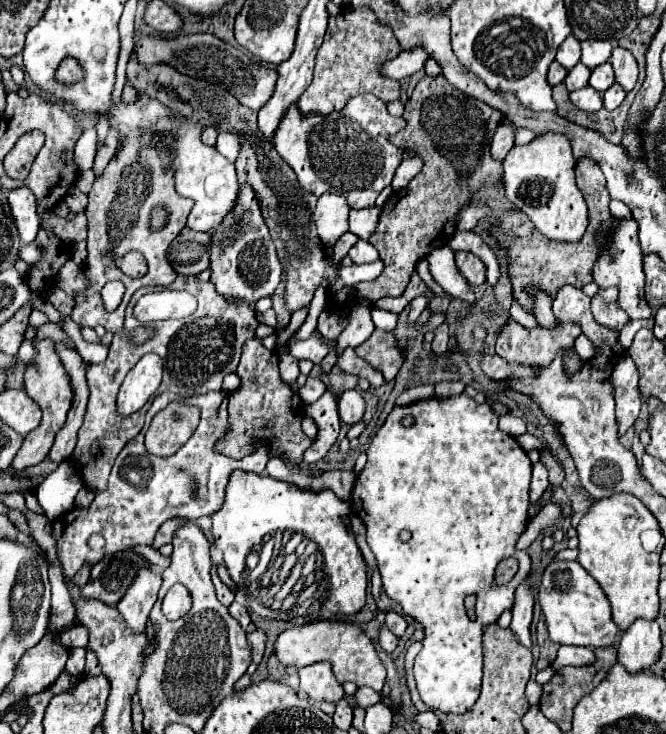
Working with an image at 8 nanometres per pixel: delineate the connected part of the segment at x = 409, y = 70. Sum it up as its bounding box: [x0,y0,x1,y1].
[382,47,428,79]

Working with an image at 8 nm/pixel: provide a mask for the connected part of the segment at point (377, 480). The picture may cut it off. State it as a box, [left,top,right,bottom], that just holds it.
[350,393,532,713]

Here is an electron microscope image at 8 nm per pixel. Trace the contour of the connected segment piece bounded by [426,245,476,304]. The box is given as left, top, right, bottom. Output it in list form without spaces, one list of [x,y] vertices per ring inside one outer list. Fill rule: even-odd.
[[[448,245],[434,249],[426,259],[430,263],[428,269],[430,269],[432,279],[446,293],[450,293],[454,299],[460,299],[466,303],[473,304],[476,301],[475,294],[472,293],[468,281],[464,279],[464,275],[458,271],[458,267],[454,263],[454,253]]]

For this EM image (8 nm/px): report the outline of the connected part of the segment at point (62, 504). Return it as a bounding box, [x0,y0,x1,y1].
[38,461,84,521]

